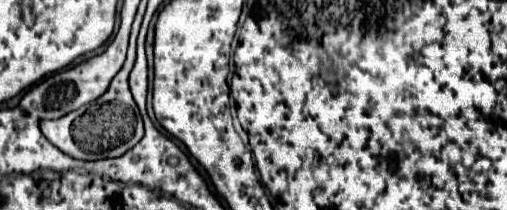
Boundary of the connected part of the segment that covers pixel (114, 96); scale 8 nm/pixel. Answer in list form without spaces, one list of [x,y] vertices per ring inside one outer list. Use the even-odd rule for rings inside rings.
[[[127,59],[127,63],[123,67],[125,69],[121,69],[121,73],[111,83],[111,89],[107,89],[93,103],[89,103],[77,111],[71,111],[61,119],[41,121],[43,135],[57,149],[61,149],[63,153],[67,153],[75,159],[97,161],[97,159],[107,159],[107,157],[119,157],[143,139],[143,135],[145,135],[143,123],[139,117],[139,109],[137,109],[133,97],[129,95],[129,83],[127,83],[129,73],[133,69],[133,59]],[[117,79],[121,79],[121,81],[117,81]]]

